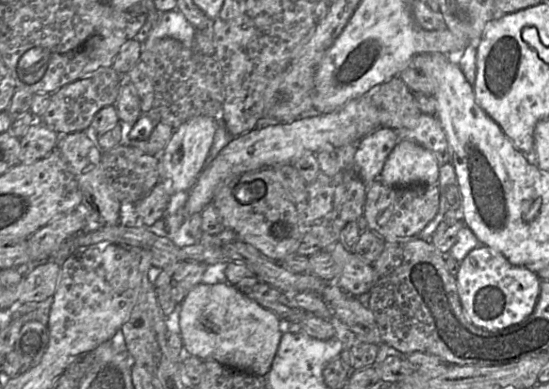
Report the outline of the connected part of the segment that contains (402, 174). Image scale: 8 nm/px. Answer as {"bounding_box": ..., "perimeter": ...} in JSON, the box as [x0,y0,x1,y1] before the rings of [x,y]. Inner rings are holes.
{"bounding_box":[380,140,440,186],"perimeter":[[[400,140],[385,161],[380,179],[390,186],[438,184],[440,164],[423,146]]]}

